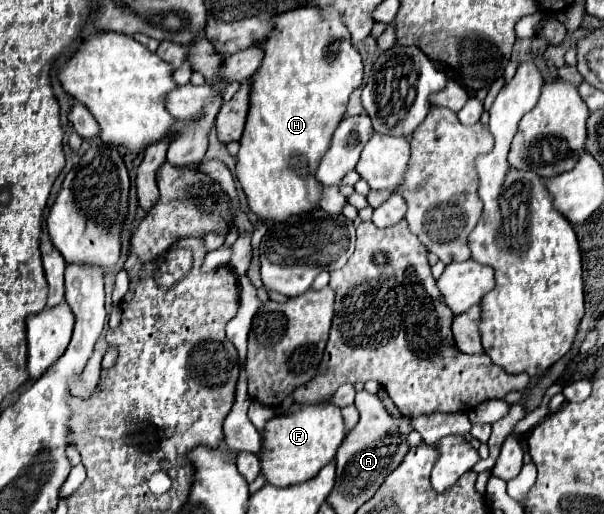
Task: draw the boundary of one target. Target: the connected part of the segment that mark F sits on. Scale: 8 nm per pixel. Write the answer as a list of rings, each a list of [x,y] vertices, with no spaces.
[[[333,403],[305,405],[293,415],[273,417],[263,429],[263,451],[261,451],[261,469],[271,485],[291,487],[313,479],[321,467],[335,459],[337,449],[345,441],[345,421],[341,409]]]

